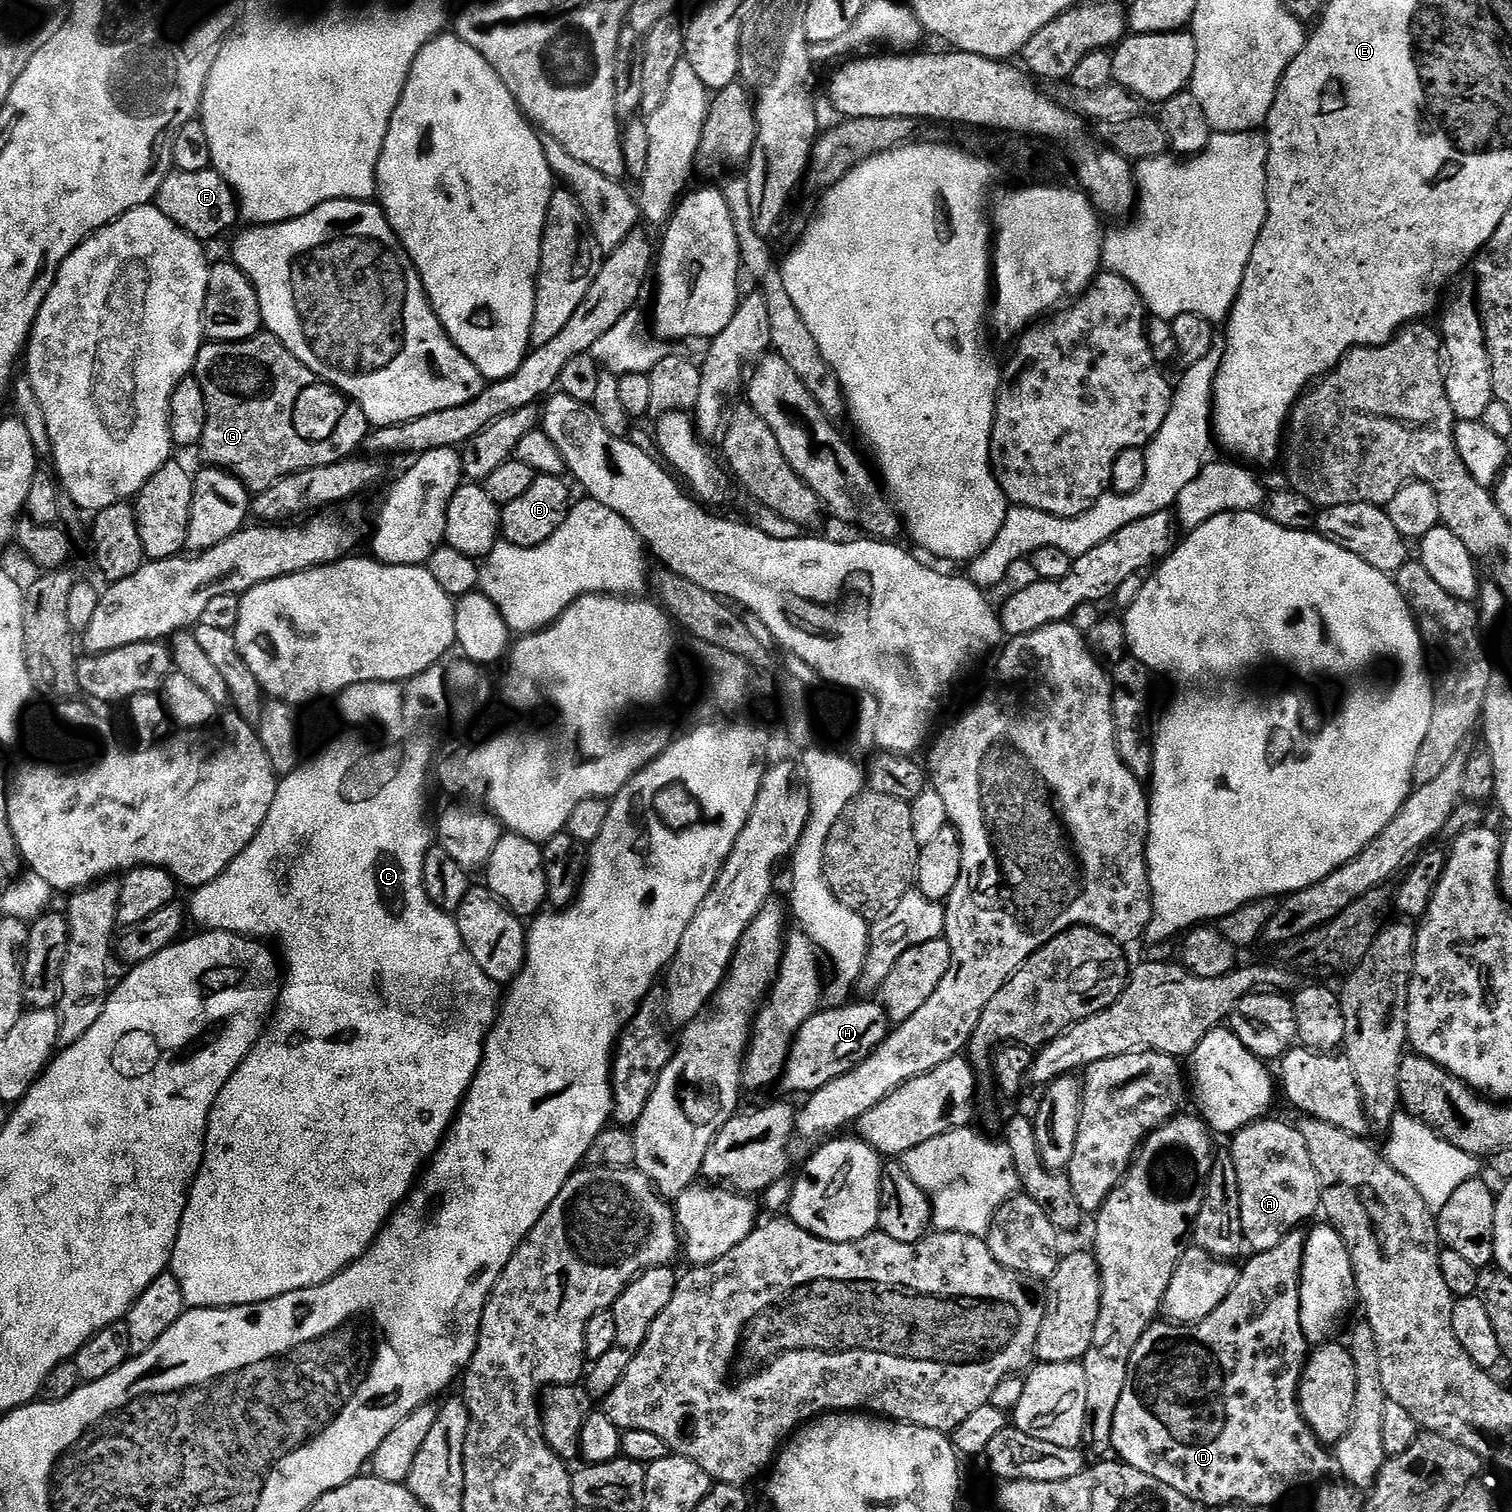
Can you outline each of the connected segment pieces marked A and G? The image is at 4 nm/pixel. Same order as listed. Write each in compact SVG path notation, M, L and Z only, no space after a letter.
M1263 1118L1256 1120L1252 1124L1245 1126L1235 1135L1231 1137L1230 1151L1234 1158L1234 1170L1238 1170L1238 1190L1240 1191L1240 1209L1242 1210L1242 1230L1244 1231L1244 1242L1253 1253L1265 1252L1266 1250L1274 1250L1274 1246L1278 1246L1278 1242L1282 1242L1282 1238L1286 1238L1286 1234L1297 1231L1315 1212L1321 1211L1320 1206L1320 1187L1318 1186L1318 1174L1314 1174L1314 1162L1310 1162L1310 1150L1306 1150L1306 1142L1302 1138L1302 1134L1291 1123L1283 1124L1280 1120L1270 1120L1271 1118Z
M261 334L245 340L205 343L196 359L194 375L202 386L202 394L206 394L206 430L202 430L198 445L205 465L231 472L252 494L264 492L284 476L311 469L311 466L304 466L310 460L304 460L300 454L304 454L302 450L310 450L310 442L316 440L310 440L298 432L296 406L304 392L318 386L320 377L298 362L298 358L286 350L279 338Z

